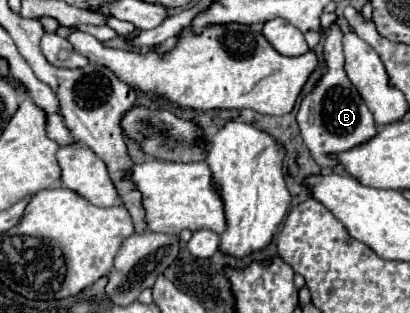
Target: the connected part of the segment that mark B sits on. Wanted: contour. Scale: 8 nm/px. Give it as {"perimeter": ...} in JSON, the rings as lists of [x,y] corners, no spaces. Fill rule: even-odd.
{"perimeter":[[[333,22],[329,26],[329,30],[325,32],[325,42],[323,42],[323,54],[329,64],[329,72],[319,80],[315,90],[303,98],[301,108],[297,112],[301,136],[307,144],[307,148],[311,150],[315,162],[321,168],[325,168],[325,166],[337,168],[339,162],[333,158],[335,152],[353,150],[353,148],[369,142],[377,134],[377,126],[373,122],[369,108],[365,106],[363,98],[359,96],[359,92],[355,90],[355,86],[351,84],[351,80],[347,78],[347,74],[343,70],[341,38],[343,38],[343,32],[337,26],[337,22]]]}

